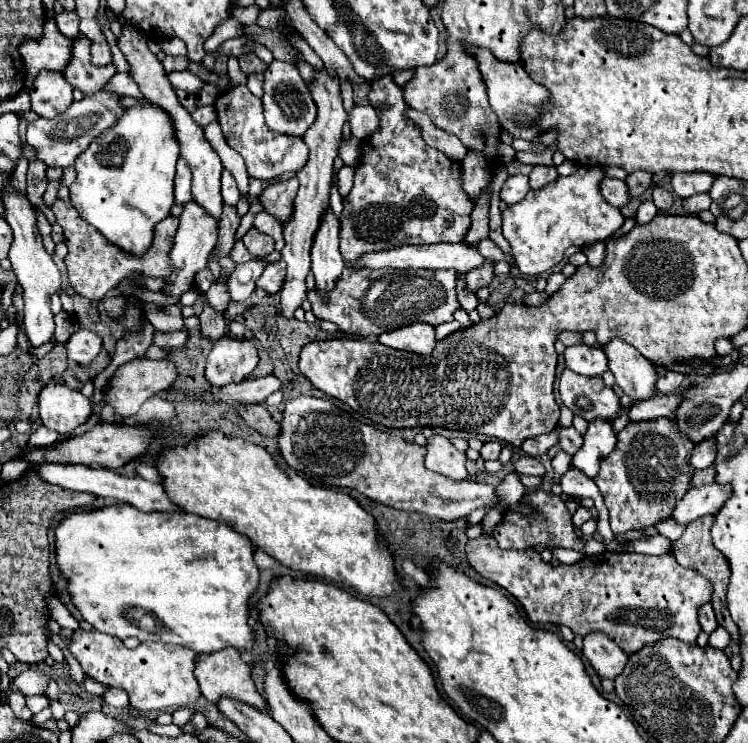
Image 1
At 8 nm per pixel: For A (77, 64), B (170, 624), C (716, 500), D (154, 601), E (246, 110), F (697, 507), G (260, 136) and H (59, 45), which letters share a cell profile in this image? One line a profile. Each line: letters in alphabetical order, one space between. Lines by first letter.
A
B D
C F
E G
H

